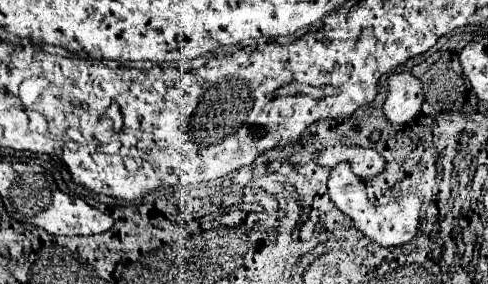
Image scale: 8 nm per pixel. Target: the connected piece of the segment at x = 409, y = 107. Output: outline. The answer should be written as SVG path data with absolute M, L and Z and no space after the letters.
M391 73L387 77L387 99L383 101L383 113L389 123L409 123L423 105L421 81L411 73Z

